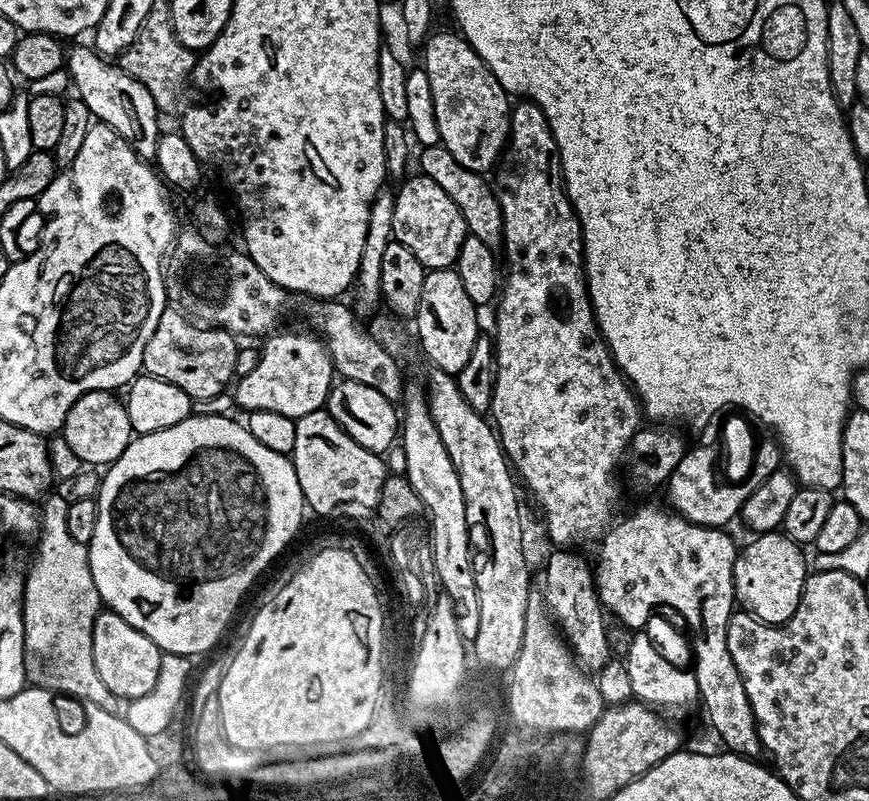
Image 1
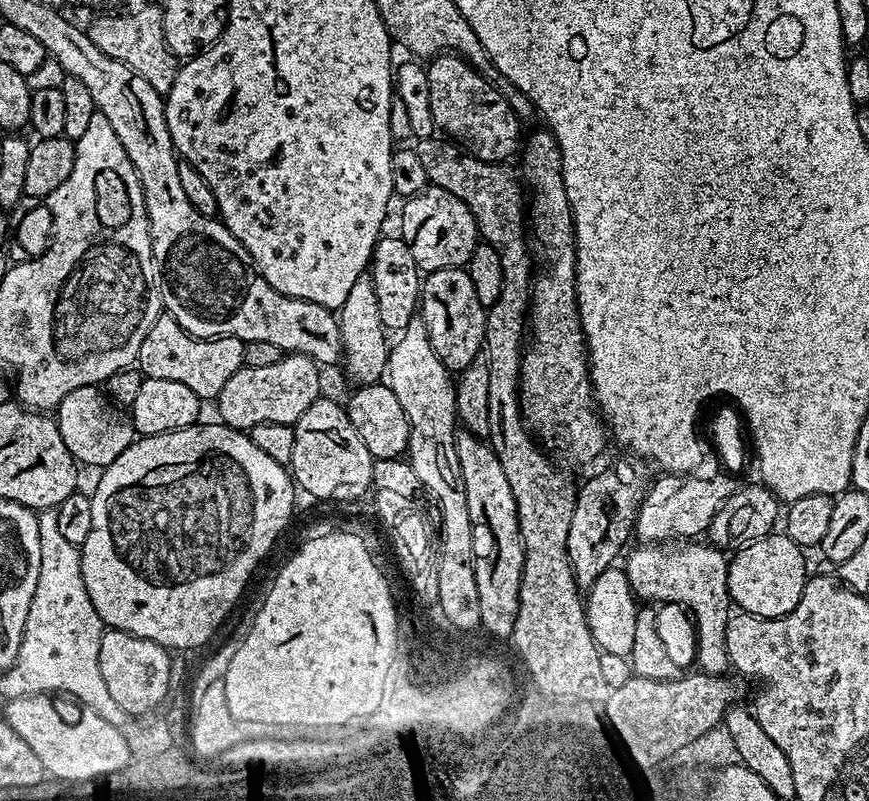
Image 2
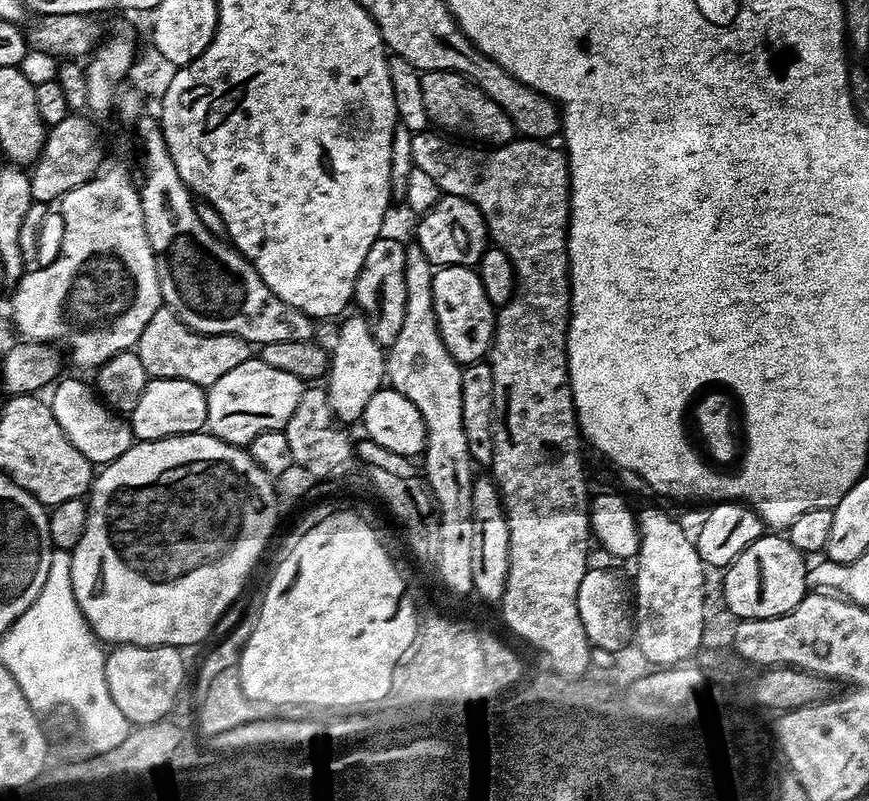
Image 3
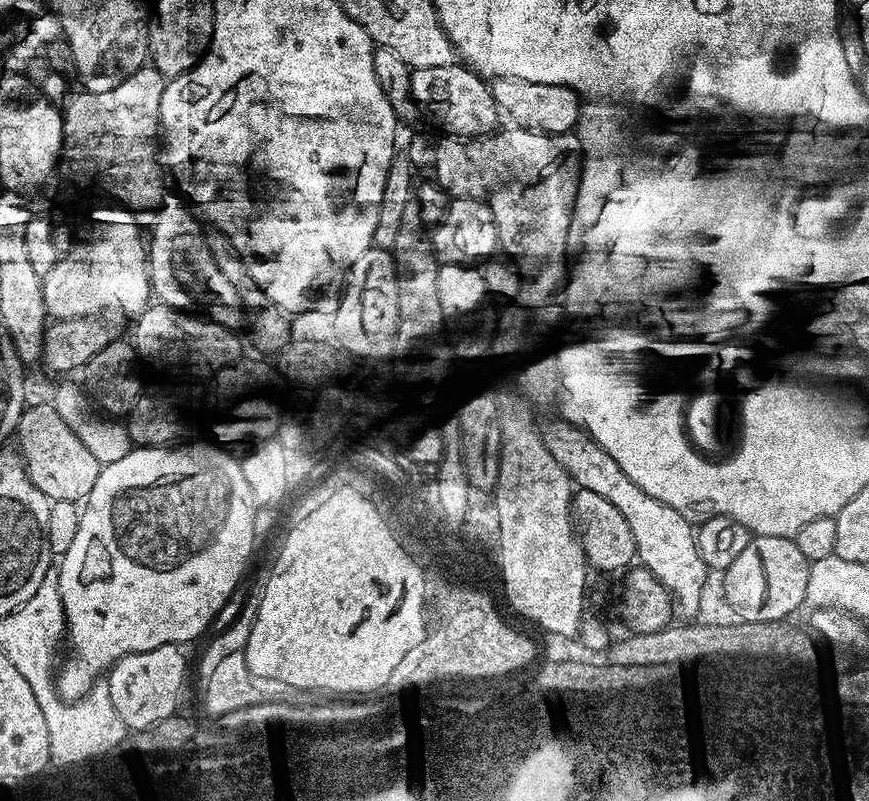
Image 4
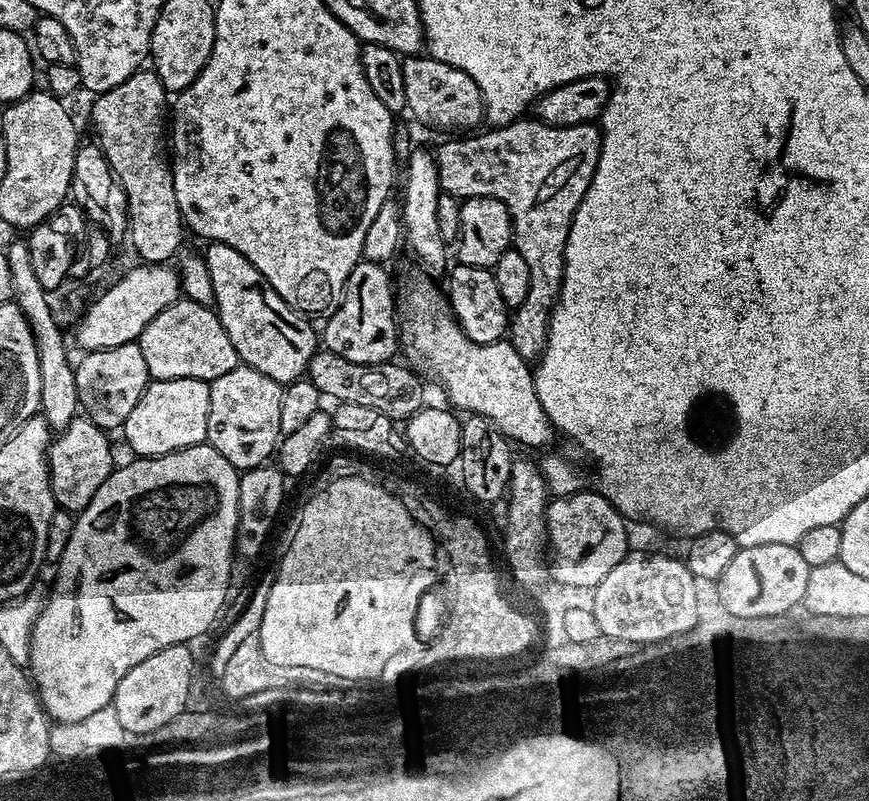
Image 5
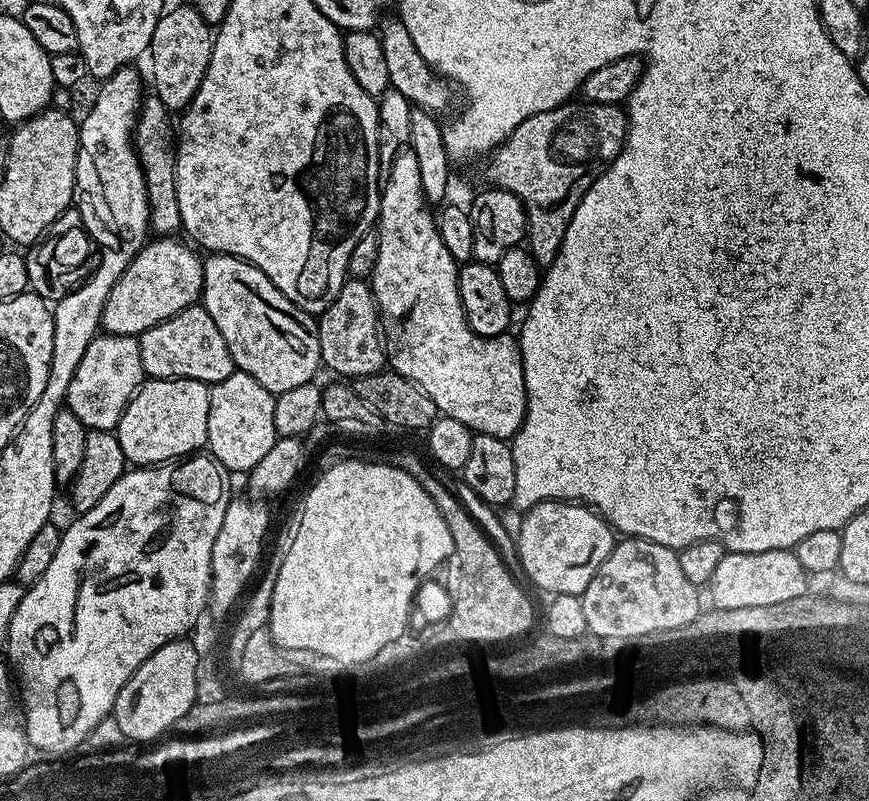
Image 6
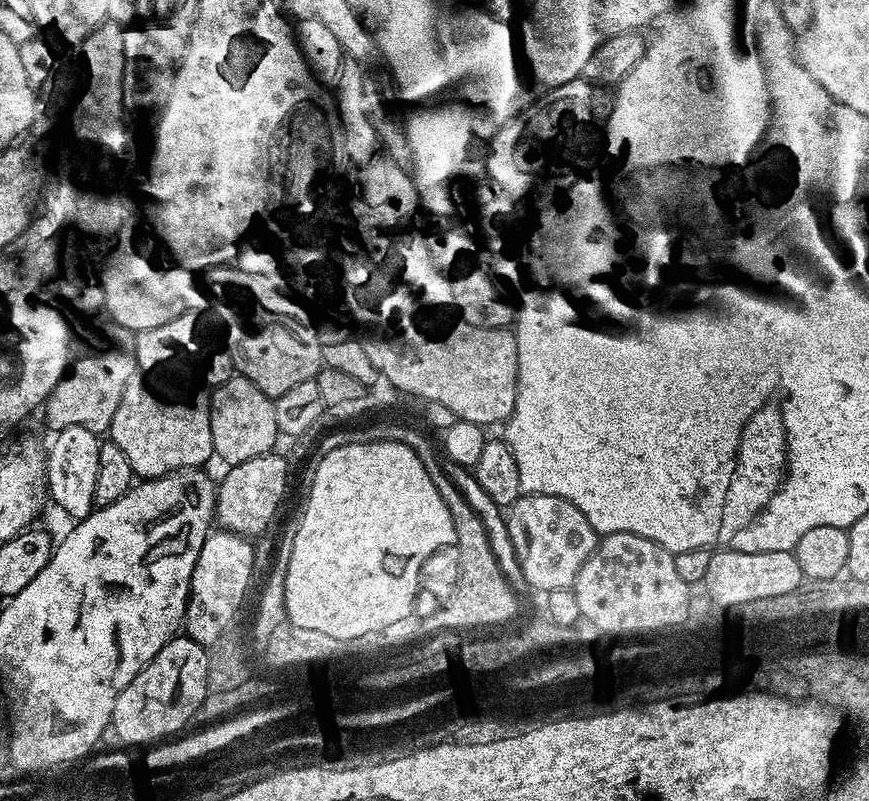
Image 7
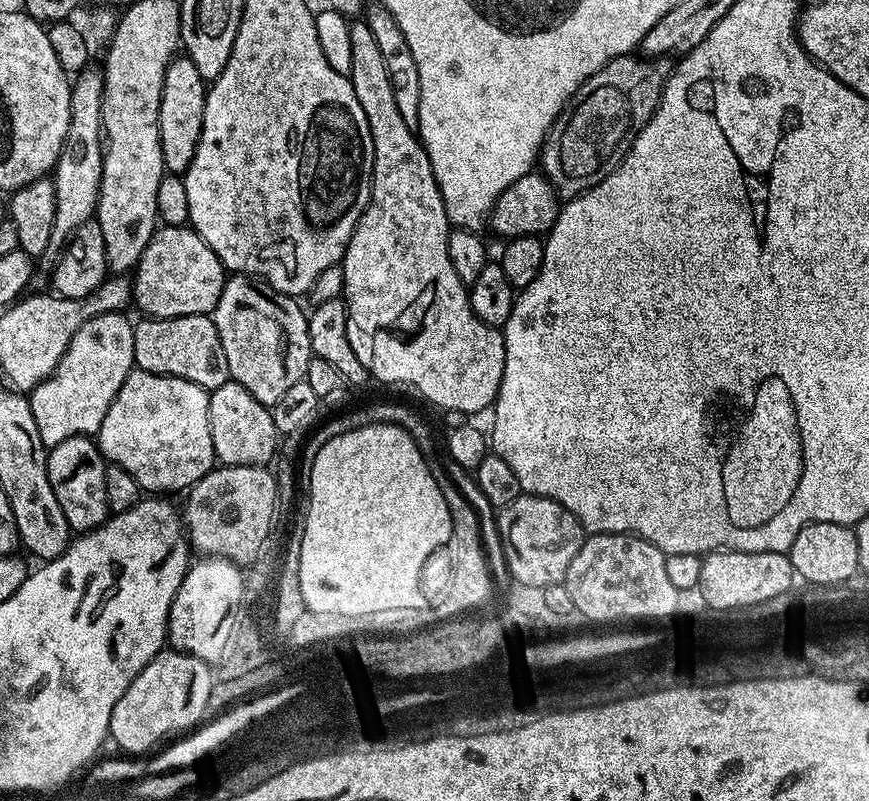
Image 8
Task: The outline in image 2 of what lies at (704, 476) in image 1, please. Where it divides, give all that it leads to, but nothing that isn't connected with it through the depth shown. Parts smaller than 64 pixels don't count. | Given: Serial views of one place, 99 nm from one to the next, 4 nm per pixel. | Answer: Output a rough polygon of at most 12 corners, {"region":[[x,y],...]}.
{"region":[[660,474],[640,502],[644,544],[705,535],[724,476]]}

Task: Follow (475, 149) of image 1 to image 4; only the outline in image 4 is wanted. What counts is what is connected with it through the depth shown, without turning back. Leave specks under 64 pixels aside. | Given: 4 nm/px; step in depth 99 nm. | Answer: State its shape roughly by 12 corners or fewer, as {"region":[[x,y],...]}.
{"region":[[463,63],[413,68],[421,113],[449,136],[487,136],[502,113]]}

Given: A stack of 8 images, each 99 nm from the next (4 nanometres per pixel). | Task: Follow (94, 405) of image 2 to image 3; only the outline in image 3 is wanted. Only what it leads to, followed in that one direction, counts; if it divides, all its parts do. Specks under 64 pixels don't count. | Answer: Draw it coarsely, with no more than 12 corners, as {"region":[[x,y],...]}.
{"region":[[61,379],[50,403],[96,466],[134,443],[131,423],[91,383]]}

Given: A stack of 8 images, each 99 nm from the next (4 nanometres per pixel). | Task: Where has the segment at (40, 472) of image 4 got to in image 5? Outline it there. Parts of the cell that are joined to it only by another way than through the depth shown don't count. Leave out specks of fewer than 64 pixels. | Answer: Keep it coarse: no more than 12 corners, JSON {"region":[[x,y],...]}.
{"region":[[83,414],[48,450],[52,497],[79,514],[114,471],[109,433]]}

